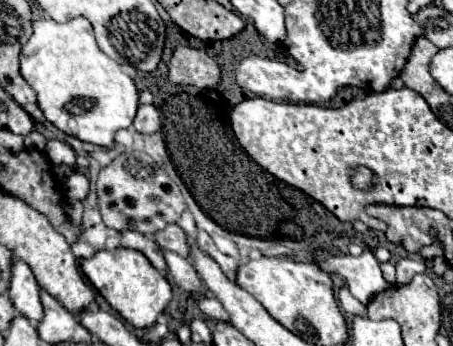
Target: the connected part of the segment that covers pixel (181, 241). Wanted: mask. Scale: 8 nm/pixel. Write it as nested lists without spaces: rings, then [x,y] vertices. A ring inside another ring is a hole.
[[[170,224],[164,230],[156,232],[154,240],[158,242],[158,246],[162,250],[176,252],[176,254],[180,254],[184,258],[188,258],[188,254],[190,254],[190,248],[188,248],[188,242],[186,242],[186,232],[176,224]]]

